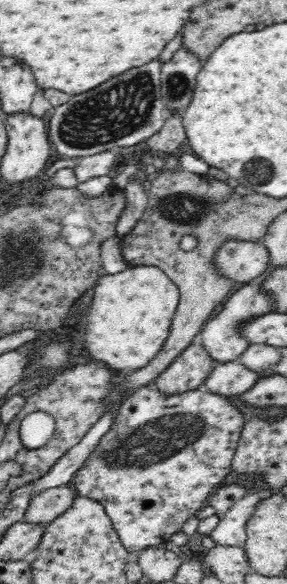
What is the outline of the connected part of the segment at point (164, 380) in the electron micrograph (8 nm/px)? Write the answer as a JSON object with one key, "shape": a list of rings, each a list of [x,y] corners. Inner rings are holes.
{"shape":[[[199,335],[187,350],[180,353],[169,369],[165,369],[165,372],[157,377],[154,388],[166,396],[176,396],[202,388],[216,363],[201,343]]]}

